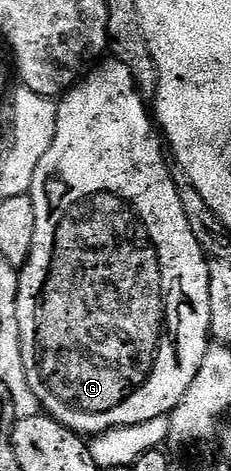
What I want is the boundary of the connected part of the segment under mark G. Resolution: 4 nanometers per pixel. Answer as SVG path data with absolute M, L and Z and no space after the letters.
M108 61L94 65L76 85L65 91L57 106L55 140L51 148L47 148L47 156L39 160L39 168L35 168L31 187L36 218L33 237L35 252L30 252L29 258L39 262L43 268L20 267L18 284L19 344L22 345L27 384L31 384L31 392L35 392L35 396L41 401L44 413L82 436L96 436L105 430L114 430L117 426L134 426L170 415L182 400L187 388L191 388L191 380L195 380L203 364L203 356L211 345L211 300L207 290L201 288L198 294L185 294L189 282L185 279L185 270L177 258L183 257L185 250L196 251L198 245L184 214L183 204L180 203L176 184L172 180L170 163L165 162L166 151L163 149L158 127L151 117L150 107L149 110L145 107L144 96L137 91L138 79L134 78L133 73L122 62Z

